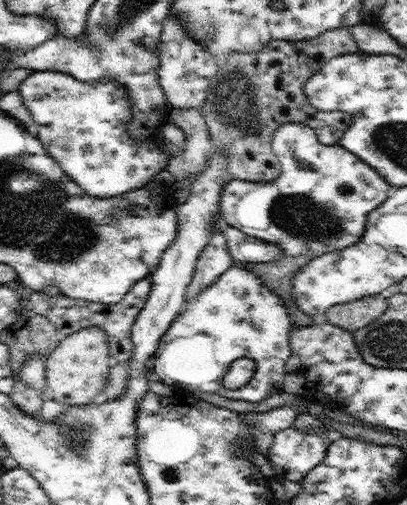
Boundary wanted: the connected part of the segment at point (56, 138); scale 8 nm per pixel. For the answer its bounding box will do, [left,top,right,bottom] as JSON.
[18,71,171,199]

